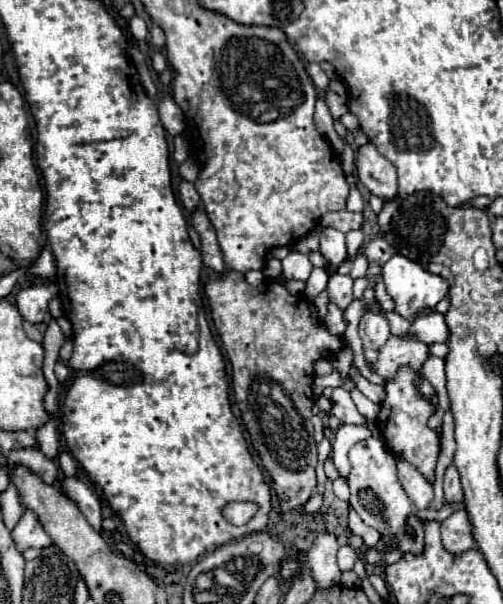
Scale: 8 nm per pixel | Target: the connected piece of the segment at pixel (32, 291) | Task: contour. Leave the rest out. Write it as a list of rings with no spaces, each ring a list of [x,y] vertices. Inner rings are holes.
[[[54,284],[50,286],[32,286],[26,290],[20,290],[16,294],[16,306],[24,320],[32,324],[40,324],[48,314],[48,302],[58,294],[58,288]]]

